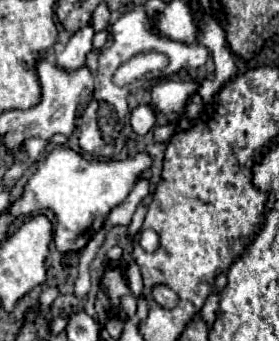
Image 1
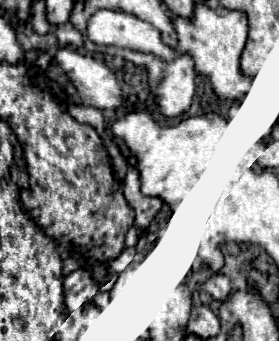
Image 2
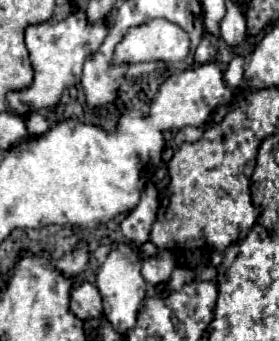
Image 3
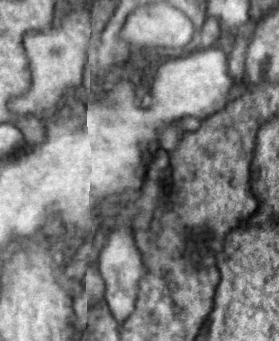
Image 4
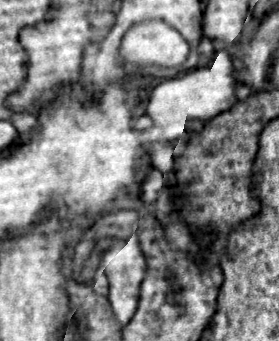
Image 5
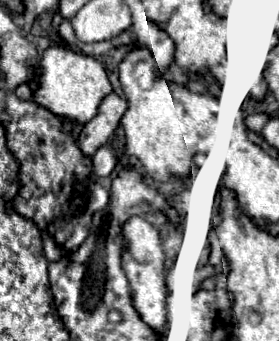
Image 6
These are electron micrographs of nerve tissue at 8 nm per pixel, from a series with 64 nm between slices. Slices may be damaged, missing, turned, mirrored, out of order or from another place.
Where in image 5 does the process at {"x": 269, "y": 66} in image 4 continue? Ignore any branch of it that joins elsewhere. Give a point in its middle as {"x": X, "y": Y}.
{"x": 275, "y": 58}

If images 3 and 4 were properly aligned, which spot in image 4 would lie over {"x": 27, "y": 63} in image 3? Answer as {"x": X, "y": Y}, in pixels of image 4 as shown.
{"x": 26, "y": 74}

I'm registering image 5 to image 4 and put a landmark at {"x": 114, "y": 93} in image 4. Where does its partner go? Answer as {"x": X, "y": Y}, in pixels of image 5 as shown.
{"x": 109, "y": 114}

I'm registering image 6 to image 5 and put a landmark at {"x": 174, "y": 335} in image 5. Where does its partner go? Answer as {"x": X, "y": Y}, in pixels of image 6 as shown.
{"x": 93, "y": 332}

